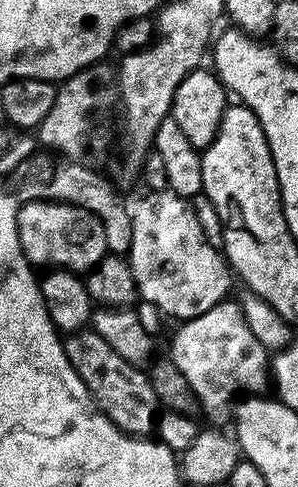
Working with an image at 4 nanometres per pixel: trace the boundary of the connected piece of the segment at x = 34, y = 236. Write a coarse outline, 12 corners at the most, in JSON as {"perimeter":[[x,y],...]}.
{"perimeter":[[70,201],[23,203],[18,240],[38,269],[89,273],[101,220]]}

